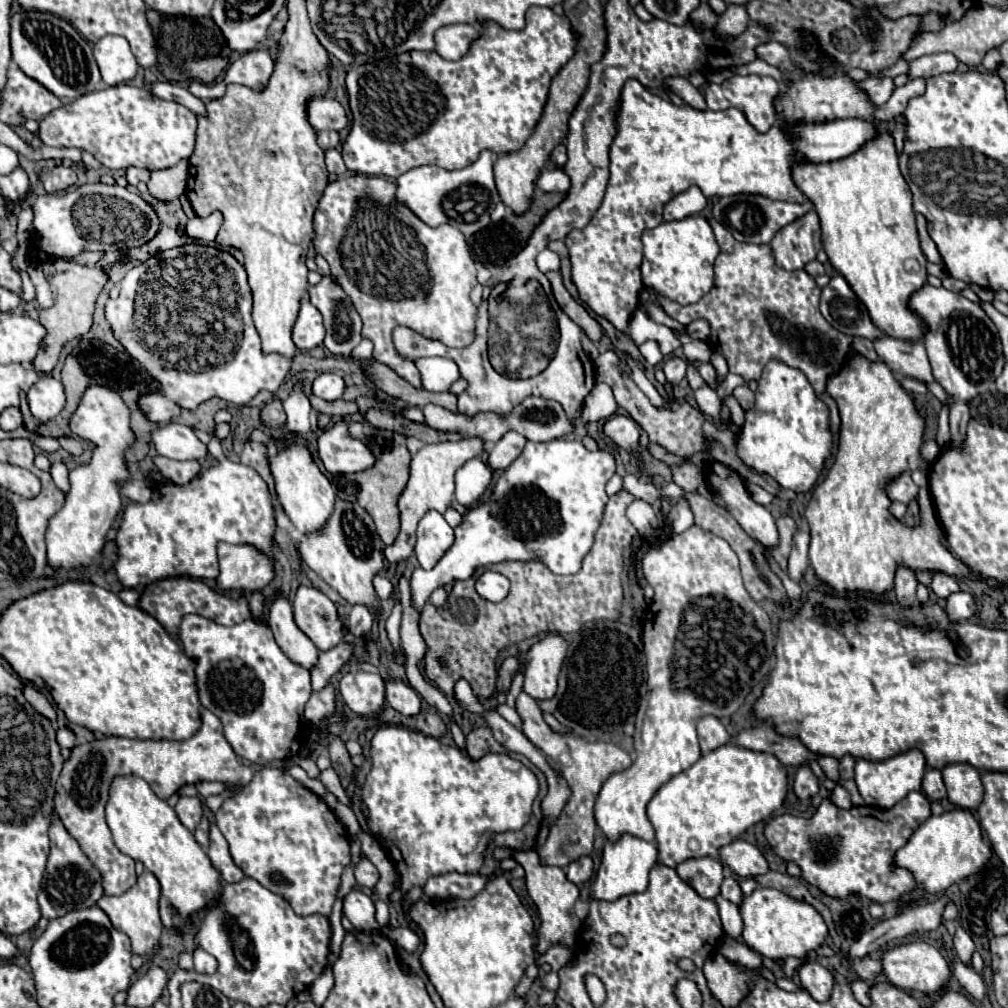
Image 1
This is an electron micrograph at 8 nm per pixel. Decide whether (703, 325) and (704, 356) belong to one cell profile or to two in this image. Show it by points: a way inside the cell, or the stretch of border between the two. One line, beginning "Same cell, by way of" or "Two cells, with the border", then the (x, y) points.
Two cells, with the border (685, 331), (685, 333), (689, 335), (692, 339), (699, 339), (701, 341), (707, 340)

